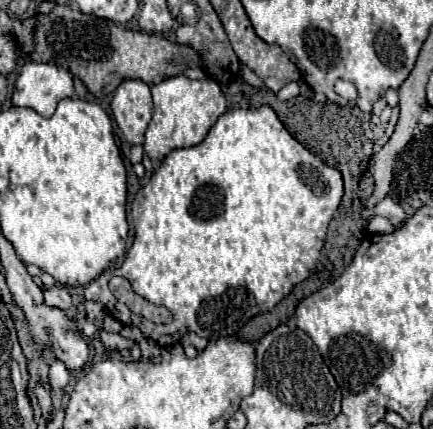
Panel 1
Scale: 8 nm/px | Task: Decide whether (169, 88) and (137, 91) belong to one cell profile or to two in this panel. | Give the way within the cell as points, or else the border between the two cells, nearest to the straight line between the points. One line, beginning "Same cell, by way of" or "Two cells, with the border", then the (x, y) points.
Two cells, with the border (143, 144), (145, 141), (146, 129), (148, 128), (148, 125), (150, 124), (153, 115), (153, 97), (151, 96), (151, 86)

